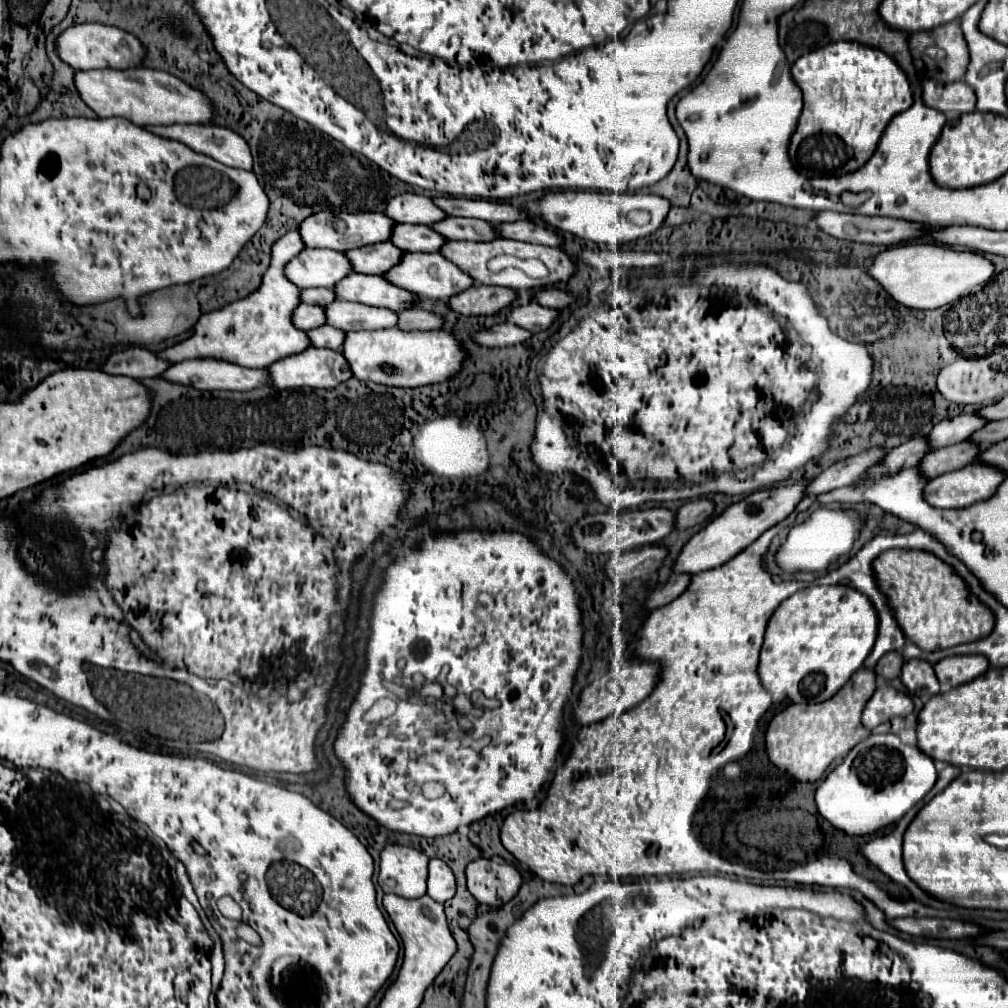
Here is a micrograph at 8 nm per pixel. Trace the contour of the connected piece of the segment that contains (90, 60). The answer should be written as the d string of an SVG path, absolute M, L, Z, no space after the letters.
M100 23L72 25L56 37L54 45L56 45L58 57L76 71L104 69L104 67L130 69L130 67L138 67L144 57L144 47L140 45L140 41L134 35L130 35L118 27L108 27L108 25L100 25Z

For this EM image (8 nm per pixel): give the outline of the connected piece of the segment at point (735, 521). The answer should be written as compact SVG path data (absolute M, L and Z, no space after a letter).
M798 481L794 485L782 485L774 489L762 489L756 493L750 493L742 501L730 505L722 515L712 519L702 531L698 531L678 553L674 561L674 571L676 573L688 573L688 575L698 575L700 571L714 569L718 565L724 565L728 559L738 555L744 547L748 547L756 537L760 537L764 531L786 519L798 501L804 497L804 489L810 481Z

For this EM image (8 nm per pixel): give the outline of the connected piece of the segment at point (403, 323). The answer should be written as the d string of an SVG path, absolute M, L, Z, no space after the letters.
M404 309L398 313L396 327L402 331L432 331L442 327L442 317L420 309Z

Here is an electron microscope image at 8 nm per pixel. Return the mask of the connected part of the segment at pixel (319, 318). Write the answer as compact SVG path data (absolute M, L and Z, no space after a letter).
M300 303L300 305L296 307L296 311L292 311L292 325L294 325L294 327L300 327L302 331L320 327L320 325L324 325L324 323L326 323L326 319L324 319L324 307Z

